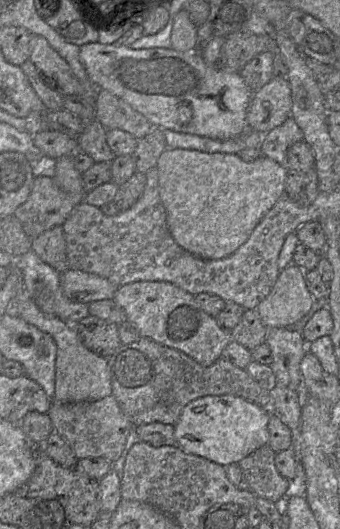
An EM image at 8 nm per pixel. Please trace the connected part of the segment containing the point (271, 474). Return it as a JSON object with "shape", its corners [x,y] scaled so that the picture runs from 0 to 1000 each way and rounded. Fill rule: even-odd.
{"shape":[[[788,841],[771,843],[700,873],[726,913],[756,940],[818,949],[838,938],[882,932],[885,915],[859,915],[832,902],[809,879],[812,854]]]}

